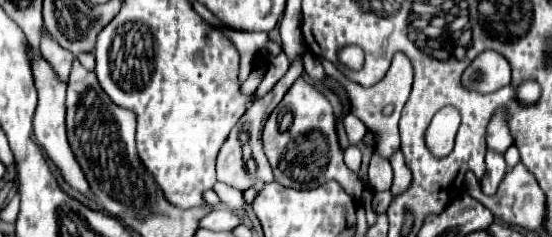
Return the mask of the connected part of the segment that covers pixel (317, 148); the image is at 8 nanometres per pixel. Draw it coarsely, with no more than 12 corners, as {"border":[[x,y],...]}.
{"border":[[297,78],[267,118],[265,156],[287,188],[337,180],[343,162],[329,100]]}

